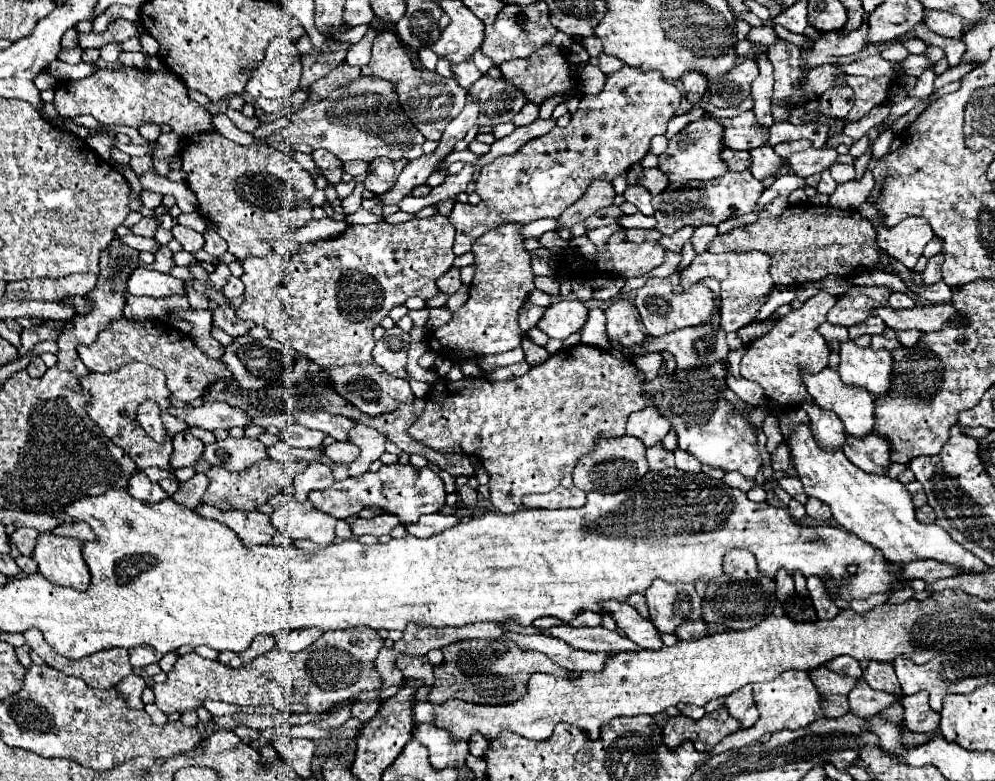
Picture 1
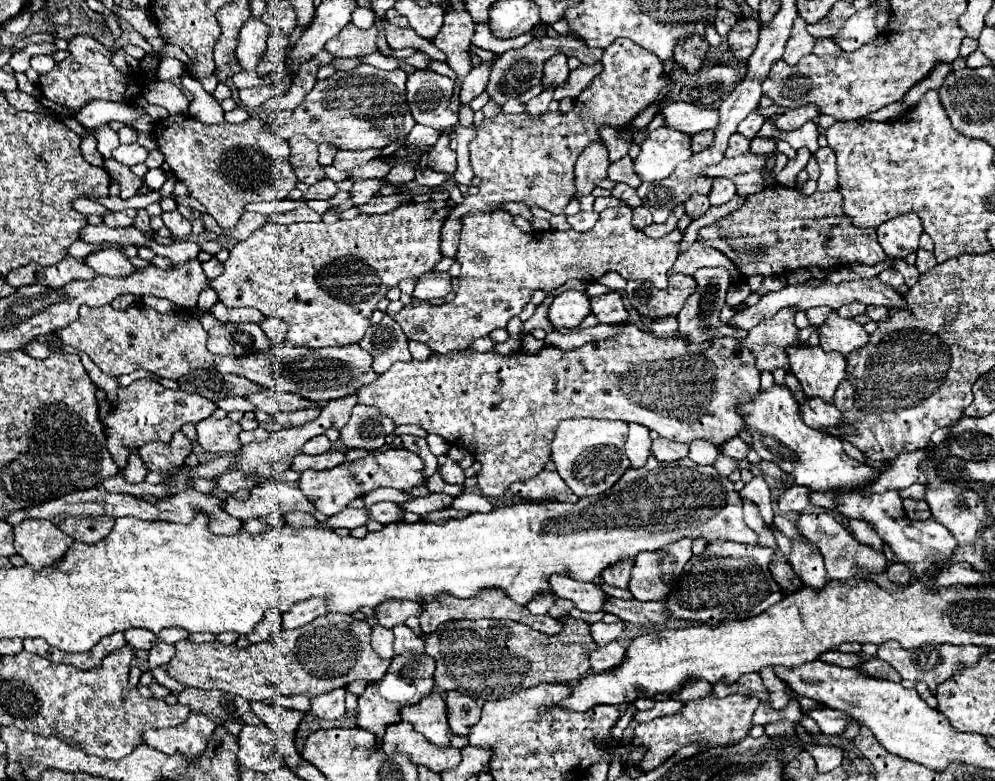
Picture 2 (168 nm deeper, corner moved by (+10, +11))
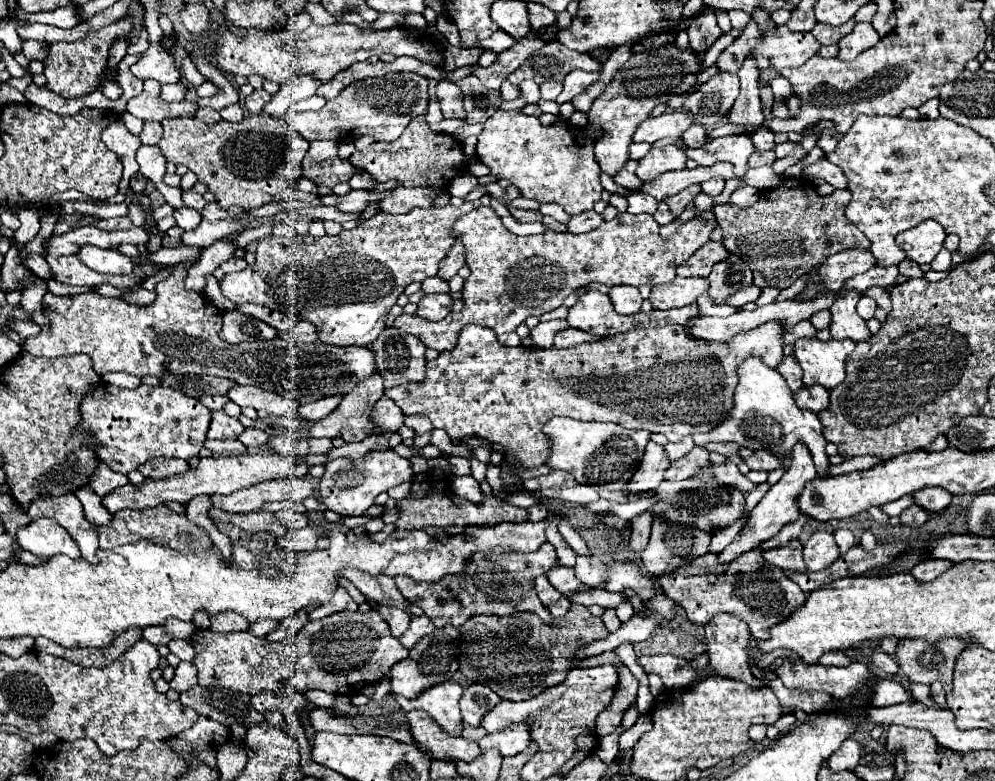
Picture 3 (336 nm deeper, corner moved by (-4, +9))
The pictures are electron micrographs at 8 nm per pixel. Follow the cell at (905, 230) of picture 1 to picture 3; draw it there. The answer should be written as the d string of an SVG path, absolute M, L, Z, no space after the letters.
M925 220L915 228L909 228L905 232L899 232L895 242L897 246L917 264L929 264L937 256L937 252L943 248L945 230L935 220Z

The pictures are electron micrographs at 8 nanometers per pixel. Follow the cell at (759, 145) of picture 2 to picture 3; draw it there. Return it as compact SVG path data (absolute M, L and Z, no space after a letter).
M765 150L765 152L753 152L749 158L749 166L771 166L775 162L775 150Z

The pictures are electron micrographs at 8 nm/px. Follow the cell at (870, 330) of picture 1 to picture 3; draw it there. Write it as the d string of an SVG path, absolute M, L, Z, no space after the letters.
M863 296L863 298L859 300L859 304L857 304L857 312L859 312L859 316L865 318L865 320L871 320L871 318L873 318L875 308L877 308L877 304L875 304L875 300L869 298L869 296Z

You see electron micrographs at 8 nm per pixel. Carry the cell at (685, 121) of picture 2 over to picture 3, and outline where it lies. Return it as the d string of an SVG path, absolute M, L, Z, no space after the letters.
M671 110L657 118L647 118L633 134L633 142L657 142L661 138L681 138L687 128L693 126L693 118L687 110Z

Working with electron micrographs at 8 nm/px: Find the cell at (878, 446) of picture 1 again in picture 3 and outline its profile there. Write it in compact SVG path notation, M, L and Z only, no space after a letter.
M805 386L801 392L795 394L795 400L799 408L819 414L829 406L829 392L823 386Z

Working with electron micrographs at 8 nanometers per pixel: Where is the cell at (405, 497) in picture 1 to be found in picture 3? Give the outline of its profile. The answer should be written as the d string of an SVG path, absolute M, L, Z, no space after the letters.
M393 450L373 452L373 454L367 454L365 458L353 460L353 462L345 460L345 458L327 462L325 474L319 484L319 494L321 494L321 502L331 512L337 512L341 516L359 516L367 508L373 506L373 500L377 494L387 492L389 488L395 488L413 478L415 478L415 472L407 458L401 458Z

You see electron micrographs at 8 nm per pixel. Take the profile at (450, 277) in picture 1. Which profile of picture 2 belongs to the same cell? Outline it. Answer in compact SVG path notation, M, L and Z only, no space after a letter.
M427 272L425 276L419 278L411 296L421 302L427 302L427 300L435 300L435 298L445 298L449 292L451 292L449 272L443 272L443 274Z

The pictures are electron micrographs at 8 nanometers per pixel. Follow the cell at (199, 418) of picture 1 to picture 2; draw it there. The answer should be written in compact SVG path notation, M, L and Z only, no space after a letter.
M143 378L143 380L135 380L127 388L119 388L115 408L111 406L107 416L99 416L99 422L105 428L107 448L111 452L113 462L117 464L119 470L123 470L127 466L127 458L131 452L145 446L147 442L169 444L173 434L179 432L183 424L187 424L187 422L197 424L199 420L211 416L215 412L215 408L217 408L215 402L211 402L199 394L189 394L183 390L169 390L169 388L161 386L159 382Z

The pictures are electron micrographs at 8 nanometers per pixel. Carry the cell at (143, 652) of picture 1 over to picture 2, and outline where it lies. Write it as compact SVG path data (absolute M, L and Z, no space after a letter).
M129 628L129 632L125 632L127 644L133 646L135 650L149 650L155 642L157 642L157 634L149 632L145 628Z

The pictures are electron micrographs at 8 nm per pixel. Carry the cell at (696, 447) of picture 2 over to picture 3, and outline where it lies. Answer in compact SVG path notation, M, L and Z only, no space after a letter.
M749 358L747 362L743 362L739 366L737 372L739 372L739 384L735 388L735 406L733 406L729 418L707 434L695 434L693 436L695 444L705 448L709 442L729 442L731 440L731 442L737 442L739 446L757 448L759 434L755 430L757 424L753 424L753 422L763 422L763 450L789 458L793 446L797 442L801 442L811 450L819 478L829 478L831 464L829 464L829 456L825 452L827 440L823 438L823 426L821 426L817 414L797 408L795 394L791 392L787 382L783 382L783 378L777 370L771 370L761 360Z

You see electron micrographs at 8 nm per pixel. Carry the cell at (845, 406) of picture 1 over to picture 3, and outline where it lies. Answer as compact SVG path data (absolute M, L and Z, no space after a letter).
M801 338L795 342L795 358L803 368L803 382L819 384L827 390L839 386L845 378L847 356L855 350L855 342Z

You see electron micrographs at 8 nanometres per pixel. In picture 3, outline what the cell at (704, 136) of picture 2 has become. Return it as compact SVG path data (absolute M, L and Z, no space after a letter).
M695 124L695 126L691 126L691 128L683 134L683 142L685 142L689 148L699 148L699 146L703 146L703 144L709 142L707 130L705 130L703 126Z

